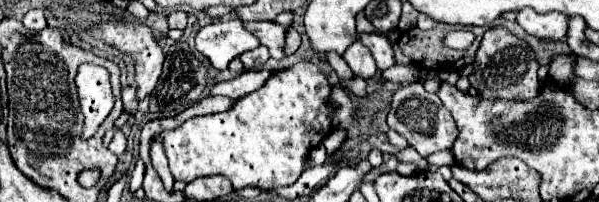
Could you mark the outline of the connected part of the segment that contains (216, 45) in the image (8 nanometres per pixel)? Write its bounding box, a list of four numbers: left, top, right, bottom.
[195,20,259,70]

